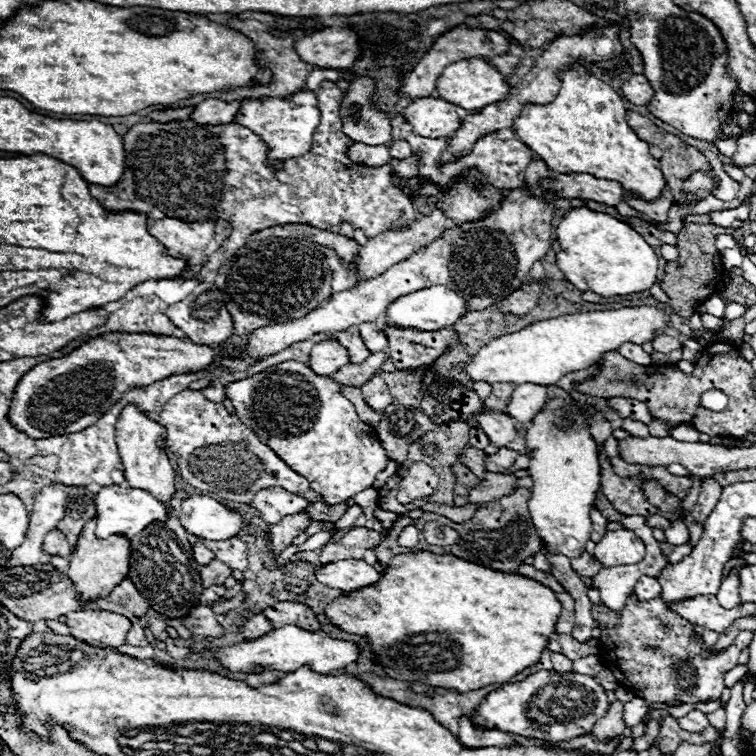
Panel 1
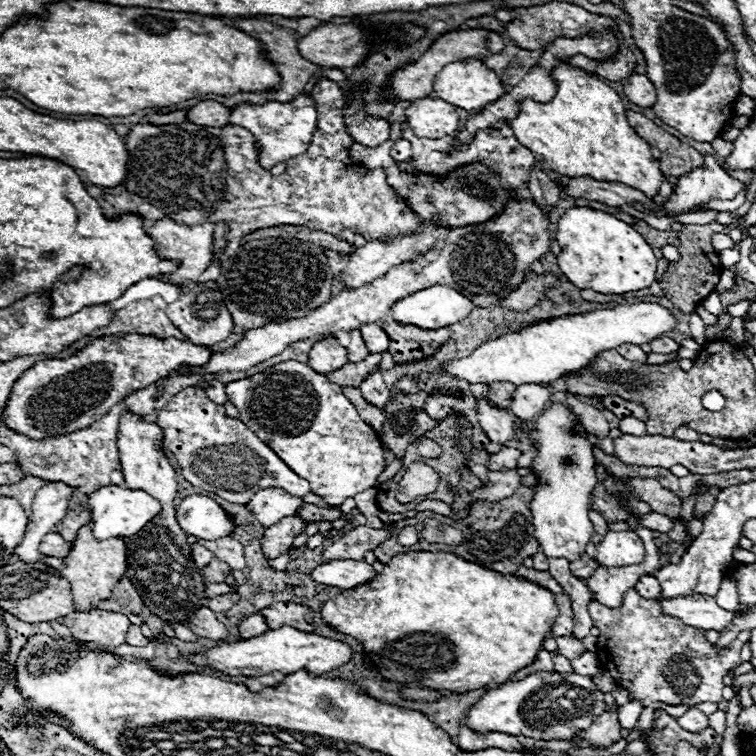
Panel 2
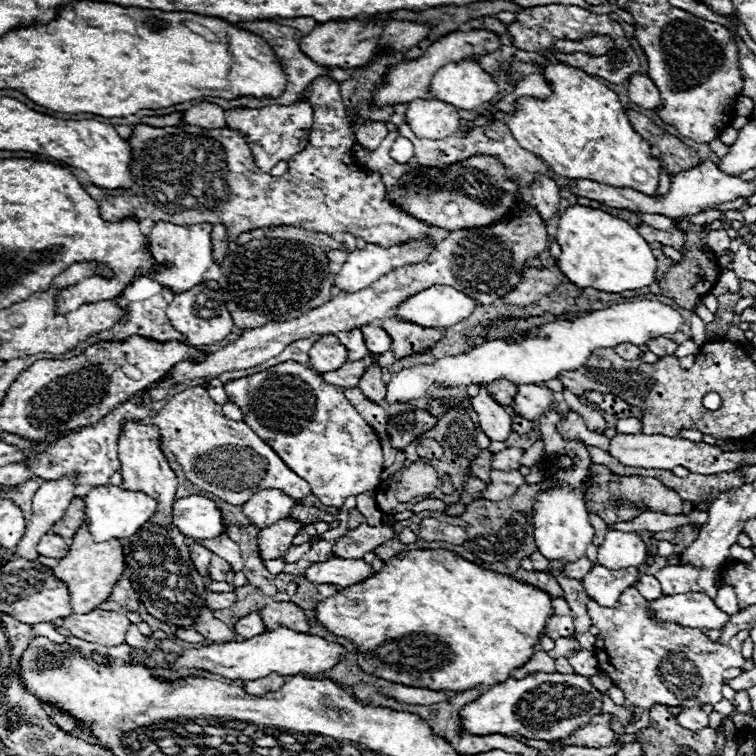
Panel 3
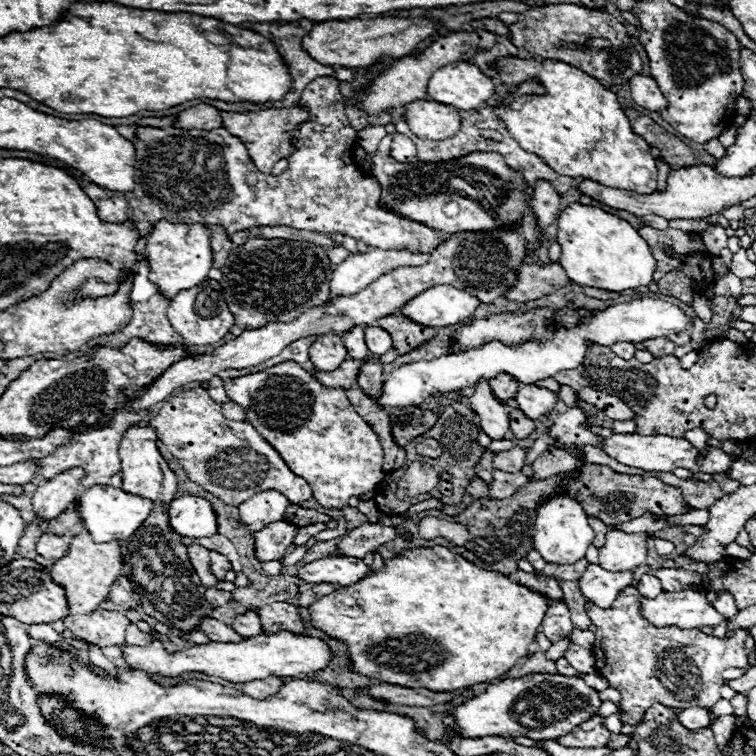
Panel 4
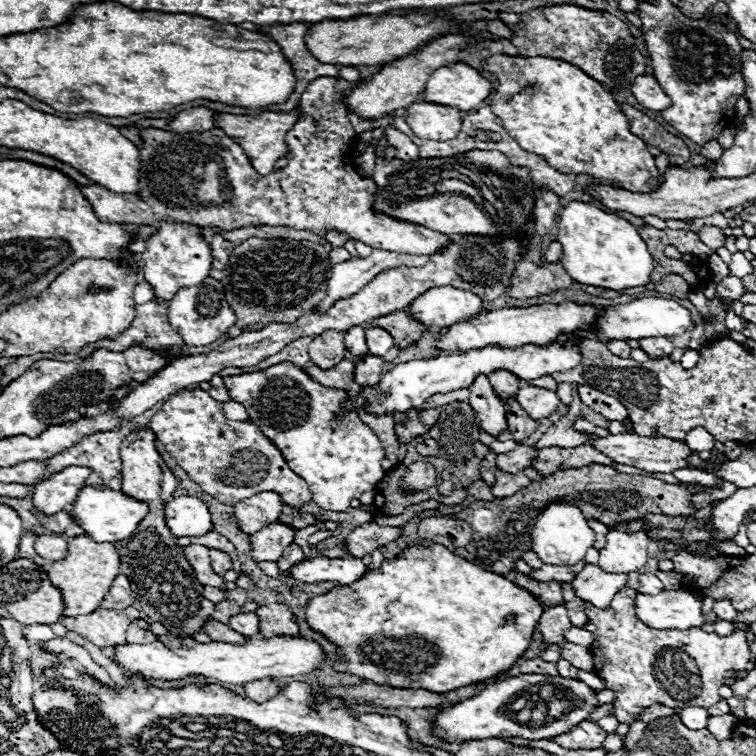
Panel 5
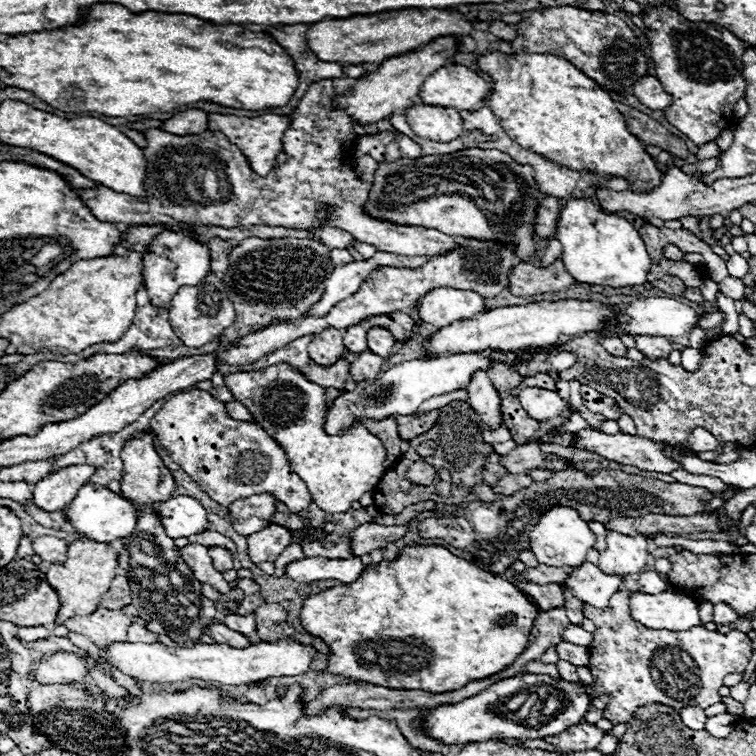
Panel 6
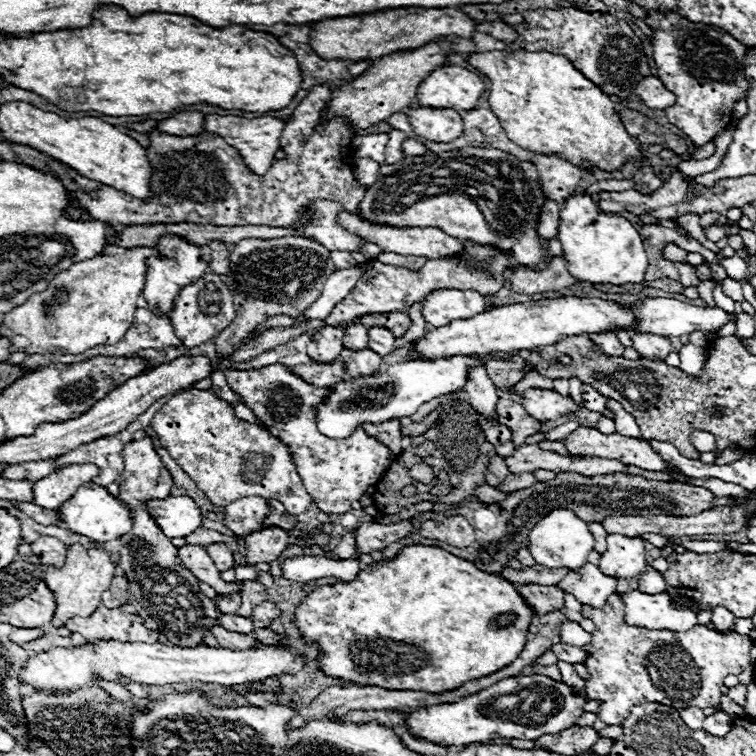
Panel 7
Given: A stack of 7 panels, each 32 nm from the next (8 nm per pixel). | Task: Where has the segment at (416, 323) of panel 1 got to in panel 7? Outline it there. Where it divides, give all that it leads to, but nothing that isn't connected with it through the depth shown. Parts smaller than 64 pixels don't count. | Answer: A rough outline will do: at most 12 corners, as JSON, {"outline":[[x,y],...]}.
{"outline":[[434,290],[422,316],[432,326],[488,310],[476,290]]}

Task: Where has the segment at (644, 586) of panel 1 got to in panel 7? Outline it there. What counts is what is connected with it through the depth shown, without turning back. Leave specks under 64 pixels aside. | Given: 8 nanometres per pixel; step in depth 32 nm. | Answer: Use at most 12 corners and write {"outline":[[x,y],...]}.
{"outline":[[648,570],[638,578],[638,590],[660,594],[666,582],[660,572]]}

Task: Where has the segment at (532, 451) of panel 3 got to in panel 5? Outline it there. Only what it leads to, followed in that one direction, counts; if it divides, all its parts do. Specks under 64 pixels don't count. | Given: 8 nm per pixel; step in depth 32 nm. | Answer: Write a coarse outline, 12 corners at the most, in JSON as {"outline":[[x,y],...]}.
{"outline":[[571,385],[567,413],[536,442],[538,450],[550,444],[580,446],[586,436],[573,429],[583,417],[578,387]]}

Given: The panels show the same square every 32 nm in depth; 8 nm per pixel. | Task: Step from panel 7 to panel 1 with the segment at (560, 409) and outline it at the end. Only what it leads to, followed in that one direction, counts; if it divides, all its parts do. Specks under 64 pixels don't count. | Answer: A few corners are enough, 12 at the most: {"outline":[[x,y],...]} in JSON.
{"outline":[[520,384],[506,412],[530,424],[548,402],[546,386]]}

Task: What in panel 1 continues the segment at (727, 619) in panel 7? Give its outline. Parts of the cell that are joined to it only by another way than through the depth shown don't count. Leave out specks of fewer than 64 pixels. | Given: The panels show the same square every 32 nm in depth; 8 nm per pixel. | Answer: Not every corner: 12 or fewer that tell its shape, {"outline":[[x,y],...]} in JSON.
{"outline":[[732,558],[722,570],[716,598],[726,608],[740,604],[738,572],[744,560]]}

